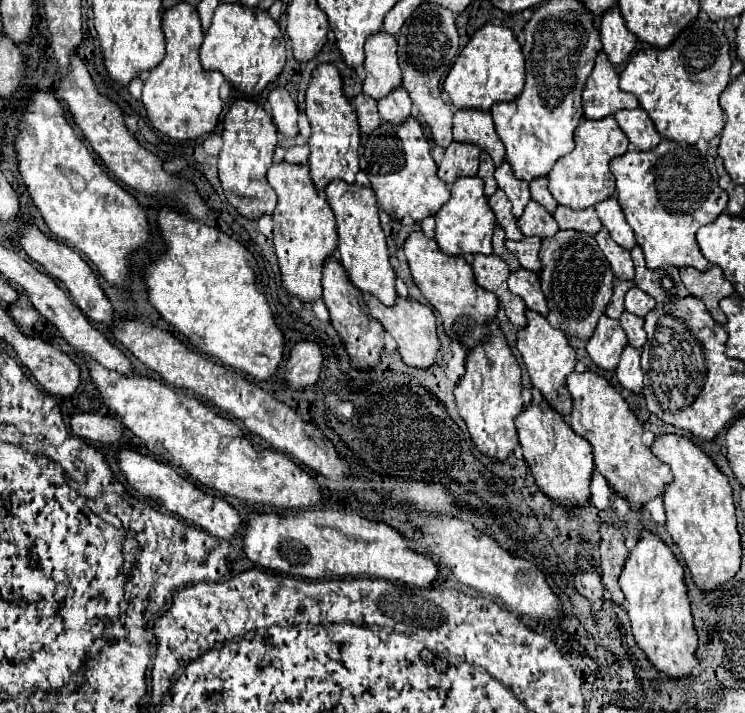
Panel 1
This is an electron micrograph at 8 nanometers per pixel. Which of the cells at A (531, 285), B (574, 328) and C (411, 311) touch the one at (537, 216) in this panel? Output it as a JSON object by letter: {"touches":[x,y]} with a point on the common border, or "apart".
{"A":"apart","B":{"touches":[550,236]},"C":"apart"}

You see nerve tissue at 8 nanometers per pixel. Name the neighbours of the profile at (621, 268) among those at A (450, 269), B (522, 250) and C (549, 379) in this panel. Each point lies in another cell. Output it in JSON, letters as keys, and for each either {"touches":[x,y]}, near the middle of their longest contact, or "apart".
{"A":"apart","B":"apart","C":"apart"}

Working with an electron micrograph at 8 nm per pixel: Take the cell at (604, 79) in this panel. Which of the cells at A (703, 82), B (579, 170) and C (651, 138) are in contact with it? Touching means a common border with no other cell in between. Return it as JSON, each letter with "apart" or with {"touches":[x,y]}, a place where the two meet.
{"A":{"touches":[627,91]},"B":{"touches":[597,119]},"C":{"touches":[626,108]}}

